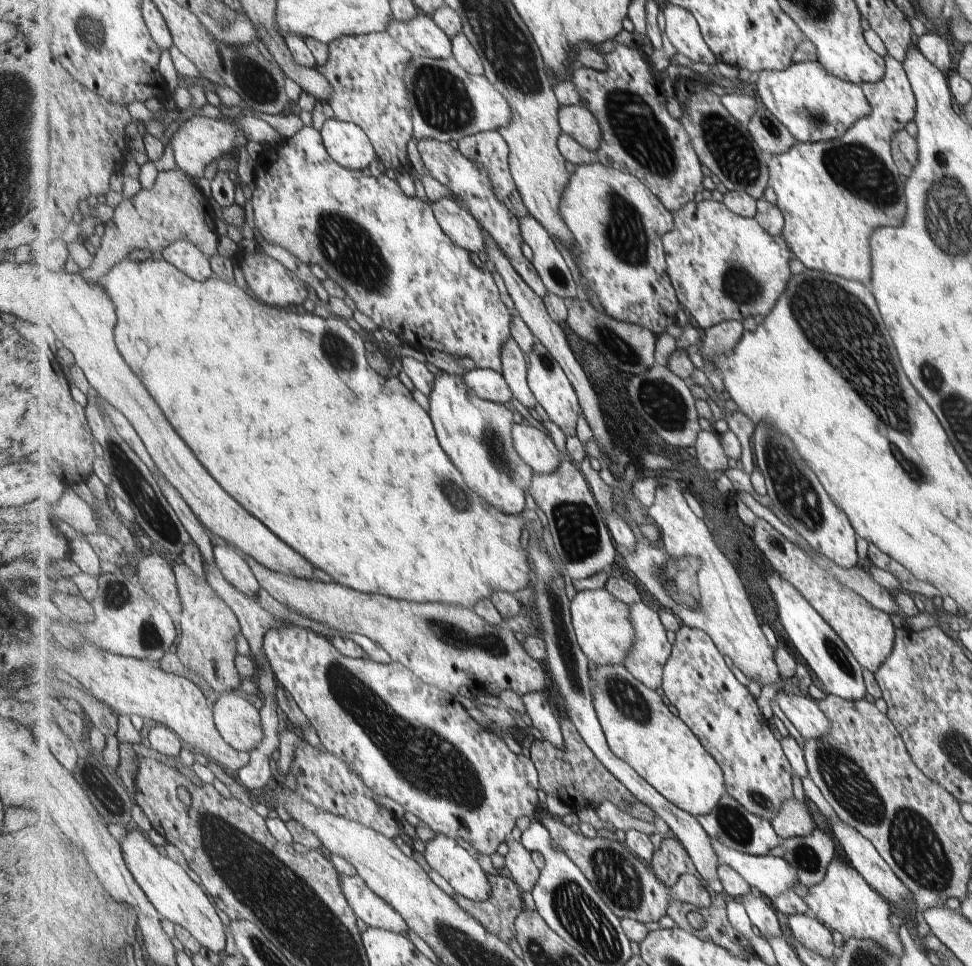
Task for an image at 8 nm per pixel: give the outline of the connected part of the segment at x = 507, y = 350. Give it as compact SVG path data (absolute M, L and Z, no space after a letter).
M512 336L501 348L501 358L503 361L503 376L507 384L511 386L513 398L522 406L532 412L532 408L537 406L537 396L529 384L526 354L521 350L521 346Z

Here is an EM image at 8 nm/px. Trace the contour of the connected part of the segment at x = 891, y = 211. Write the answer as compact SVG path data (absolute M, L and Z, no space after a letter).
M886 57L884 77L879 82L862 84L871 104L871 114L857 120L847 134L825 142L802 143L799 141L791 150L770 156L767 170L771 172L767 184L776 195L776 206L785 216L783 236L789 242L793 255L802 264L817 272L826 272L838 277L845 276L859 282L869 282L873 274L871 236L881 227L895 228L905 218L905 194L903 184L893 164L891 138L896 130L904 129L905 122L916 116L915 95L904 72L902 63Z

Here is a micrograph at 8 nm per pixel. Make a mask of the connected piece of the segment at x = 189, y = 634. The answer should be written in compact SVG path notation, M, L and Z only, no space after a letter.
M175 564L175 578L183 602L180 614L180 638L177 656L191 673L202 677L215 691L233 692L240 689L243 676L235 666L237 658L237 636L243 636L241 622L233 608L211 588L207 576L193 574L187 564Z

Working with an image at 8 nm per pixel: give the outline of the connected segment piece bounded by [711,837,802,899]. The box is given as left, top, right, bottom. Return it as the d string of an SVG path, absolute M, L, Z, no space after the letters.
M713 837L711 842L715 846L715 854L719 856L721 864L726 863L735 868L751 886L769 899L777 898L785 892L794 892L793 885L802 884L793 864L789 864L783 857L743 854L723 846L717 838Z

